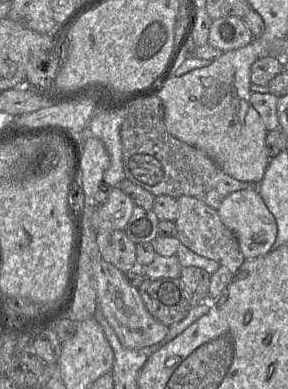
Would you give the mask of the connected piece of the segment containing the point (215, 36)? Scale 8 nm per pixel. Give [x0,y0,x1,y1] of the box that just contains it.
[208,16,253,52]

